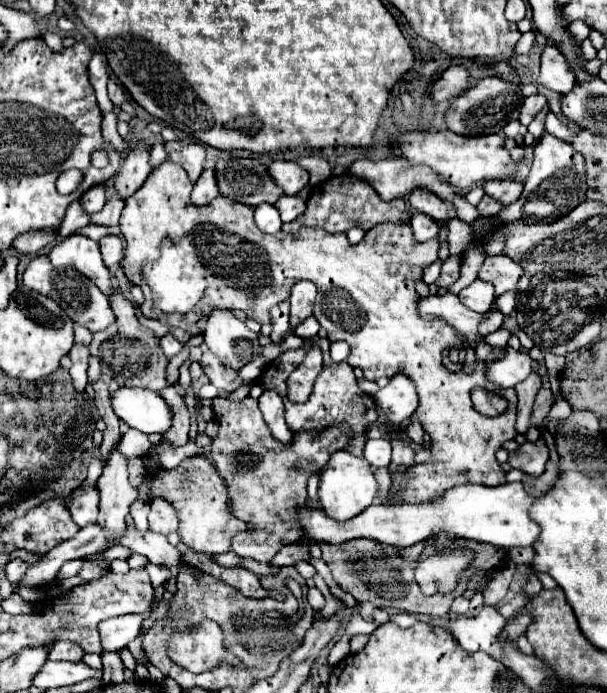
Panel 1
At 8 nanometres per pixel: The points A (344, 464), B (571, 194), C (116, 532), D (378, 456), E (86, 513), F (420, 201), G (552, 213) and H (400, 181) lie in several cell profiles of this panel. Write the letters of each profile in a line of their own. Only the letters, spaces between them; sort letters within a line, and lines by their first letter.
A
B G
C
D
E
F
H

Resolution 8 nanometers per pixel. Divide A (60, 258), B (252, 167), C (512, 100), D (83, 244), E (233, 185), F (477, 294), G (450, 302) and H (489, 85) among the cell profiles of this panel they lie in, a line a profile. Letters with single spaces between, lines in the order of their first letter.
A D
B E
C H
F
G

